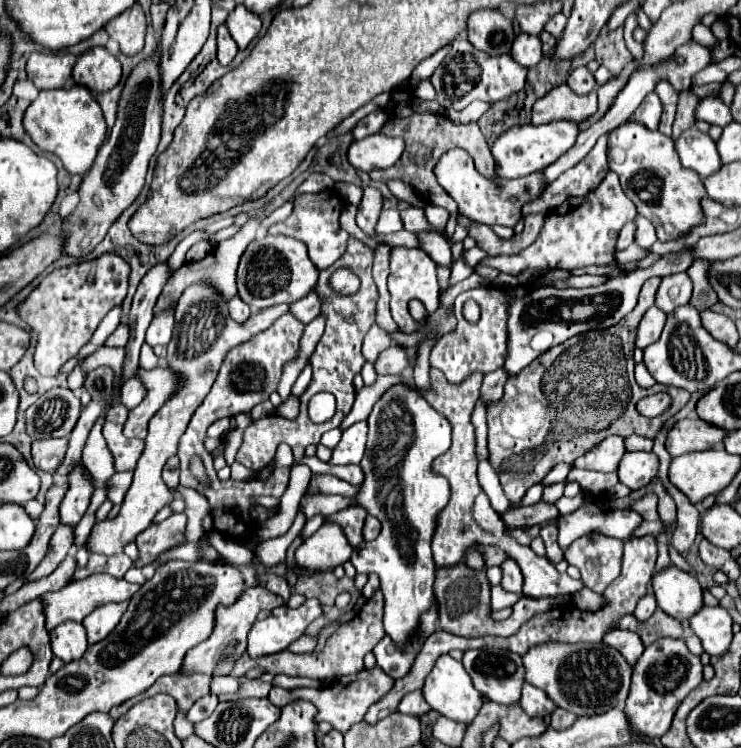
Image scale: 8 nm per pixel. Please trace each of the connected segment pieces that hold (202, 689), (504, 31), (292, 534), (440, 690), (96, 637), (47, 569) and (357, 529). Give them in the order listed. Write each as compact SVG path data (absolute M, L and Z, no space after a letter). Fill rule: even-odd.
M175 672L175 674L169 674L169 676L159 678L143 694L139 694L135 698L131 698L131 700L115 706L115 708L111 708L109 714L117 720L133 704L137 704L139 700L145 700L145 698L151 698L155 694L169 694L169 696L173 696L177 700L177 706L179 708L189 710L195 704L195 700L199 700L201 696L205 696L205 694L211 692L209 690L209 682L211 682L211 676L207 676L207 674L183 674L183 672L179 674L179 672Z
M477 10L467 20L469 42L487 54L509 54L515 40L513 22L499 10Z
M299 510L297 516L295 516L295 522L293 526L279 538L273 538L273 540L265 540L265 542L259 542L259 550L257 550L257 556L261 562L267 562L267 566L273 566L273 564L279 564L279 562L285 562L285 552L289 548L289 544L297 538L297 534L303 530L307 518L305 514Z
M449 654L439 656L437 662L435 662L435 666L433 666L433 670L425 678L423 698L441 716L447 716L447 718L453 718L453 720L459 720L459 722L465 722L465 724L473 722L475 714L481 710L481 704L483 704L481 694L473 688L473 682L465 674L463 664L457 662L457 660L453 660Z
M119 602L119 604L105 604L99 610L93 610L85 620L85 628L87 628L87 638L89 644L97 644L103 638L107 638L113 628L119 624L123 612L127 610L127 602Z
M61 524L59 530L55 530L55 534L51 536L51 542L49 542L49 548L47 548L43 562L25 578L25 582L33 582L33 580L39 580L43 576L49 576L63 562L71 544L73 544L73 530L67 530L67 526Z
M351 506L347 510L341 510L341 512L333 514L333 516L327 516L327 520L335 520L335 522L339 522L343 526L351 546L357 546L357 544L363 542L361 530L363 530L365 518L367 518L367 512L359 510L359 506Z

